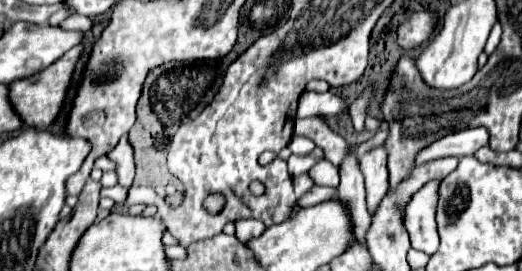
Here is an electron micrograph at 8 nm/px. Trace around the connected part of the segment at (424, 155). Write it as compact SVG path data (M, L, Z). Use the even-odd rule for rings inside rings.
M483 128L459 130L419 150L415 156L415 166L421 166L437 158L447 158L447 156L455 156L455 158L473 156L481 146L487 146L487 130Z

